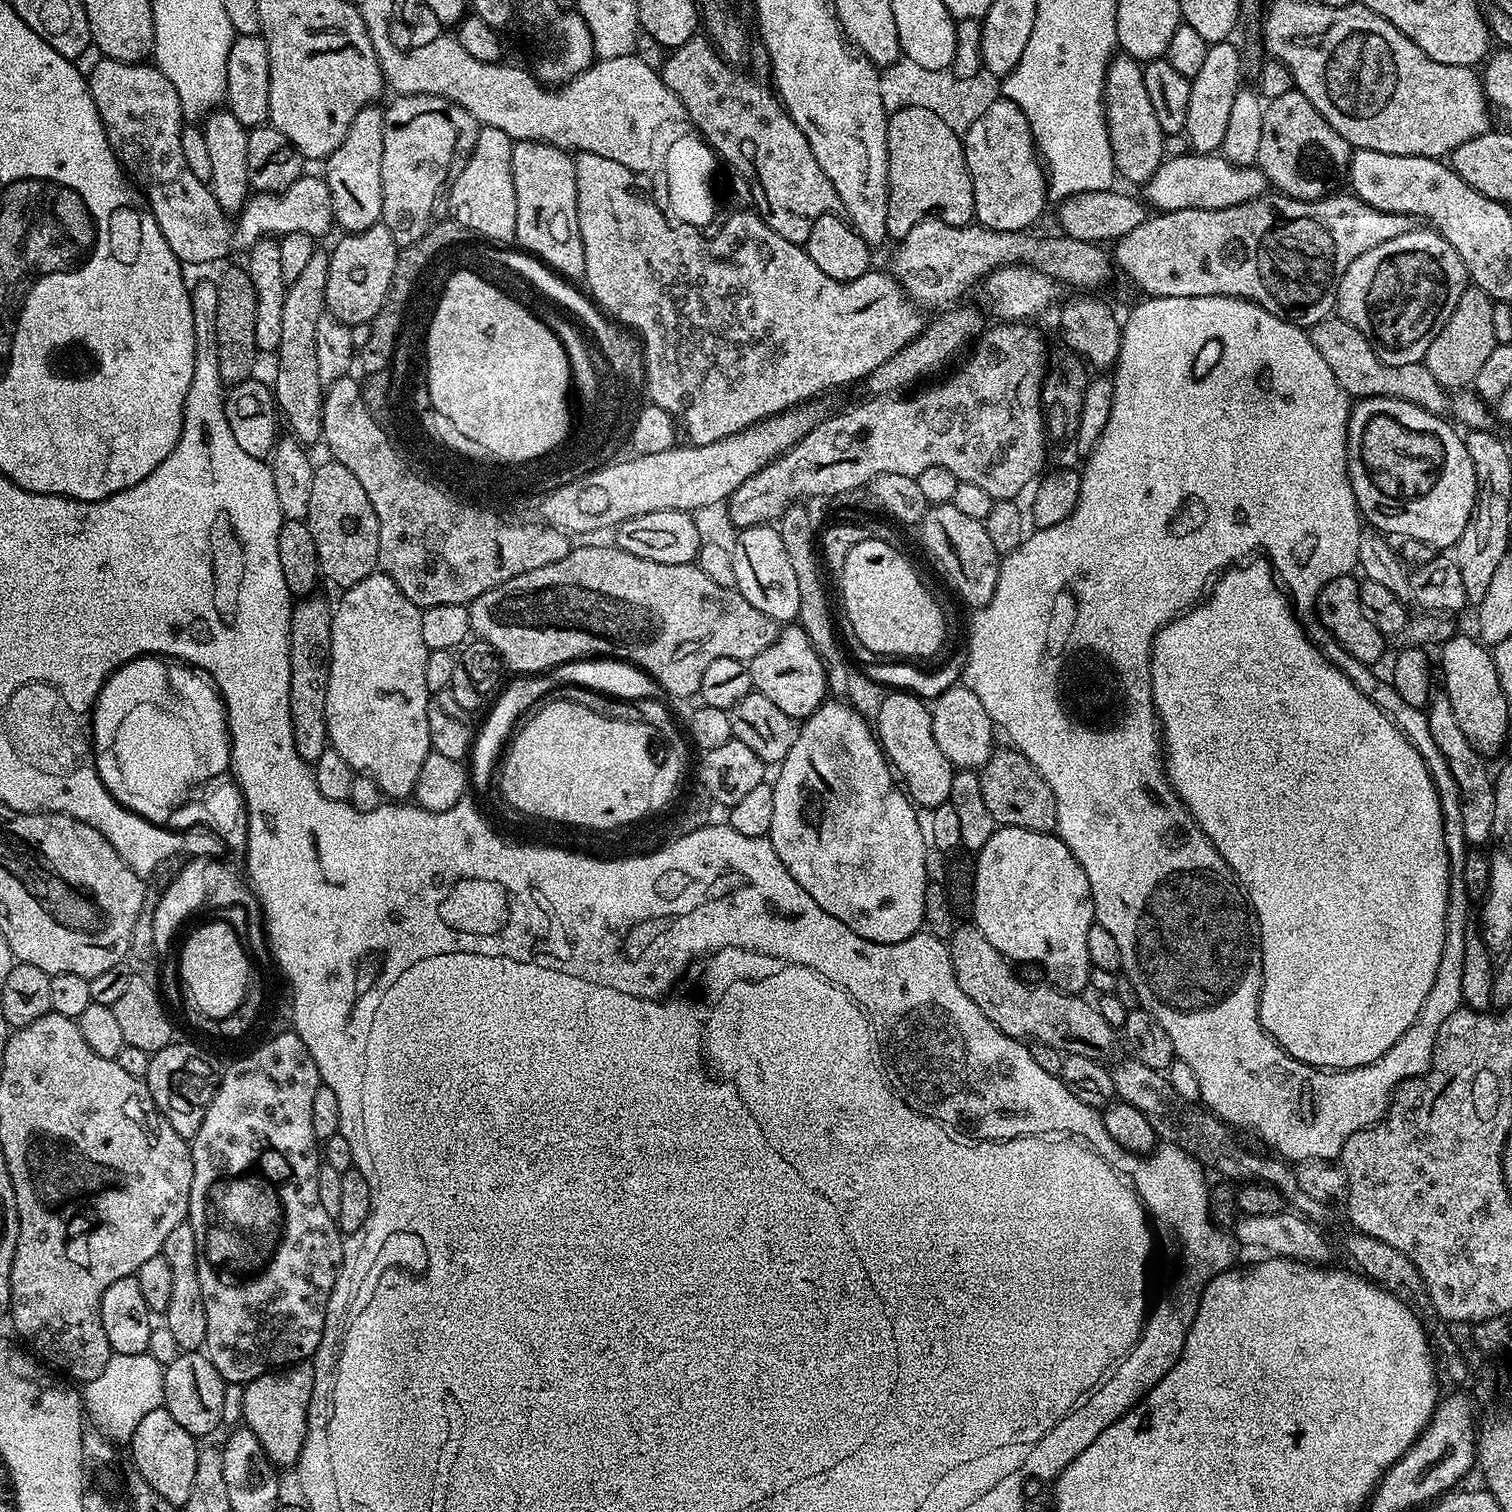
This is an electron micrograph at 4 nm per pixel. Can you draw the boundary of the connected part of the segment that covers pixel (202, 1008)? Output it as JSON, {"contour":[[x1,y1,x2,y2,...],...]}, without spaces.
{"contour":[[212,920,209,924,194,929,180,952,180,984,184,987,185,998,189,1000,187,1003,214,1021,234,1014,234,1010,242,1006,244,995,250,987,248,964,250,965,250,956,242,943,241,933,236,933,230,925,223,924,220,920]]}

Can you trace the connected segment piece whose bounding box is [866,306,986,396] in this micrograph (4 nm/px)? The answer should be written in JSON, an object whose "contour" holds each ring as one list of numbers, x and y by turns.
{"contour":[[949,307,941,311,941,316,936,321,925,323,923,332,918,333,912,341,898,354,886,358,878,370,874,370,866,377,869,393,872,396,885,394,900,394,903,388,919,382,923,376,936,372,964,343,975,341,985,331,984,316,976,308]]}

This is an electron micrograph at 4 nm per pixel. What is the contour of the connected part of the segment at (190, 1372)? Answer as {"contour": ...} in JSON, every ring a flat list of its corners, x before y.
{"contour":[[203,1351,180,1352,172,1361,167,1361,164,1370,163,1407,174,1417,174,1422,197,1438,208,1436,220,1424,224,1412,224,1391,226,1385,214,1370,214,1362]]}

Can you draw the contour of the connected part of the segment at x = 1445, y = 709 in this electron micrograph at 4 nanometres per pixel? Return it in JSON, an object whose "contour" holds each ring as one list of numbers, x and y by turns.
{"contour":[[1443,692,1433,693,1426,711,1430,722,1430,734,1446,757,1454,780,1458,784,1460,800,1463,802,1462,824,1468,843,1472,846,1482,846,1487,839,1491,839,1494,820,1494,784,1491,773,1488,774,1483,755,1470,746,1469,740,1462,733,1462,728,1458,726,1448,695]]}

